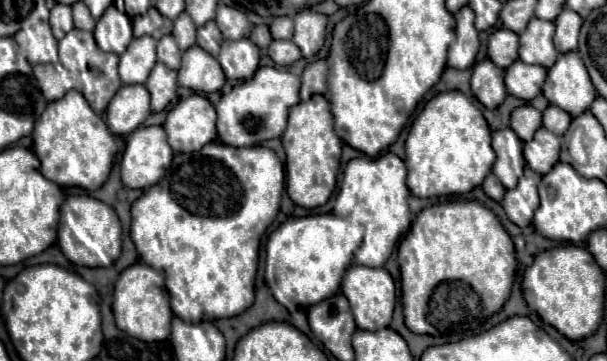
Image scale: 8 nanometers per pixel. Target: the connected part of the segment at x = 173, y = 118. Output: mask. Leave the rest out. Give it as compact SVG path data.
M192 94L168 112L164 130L174 152L200 150L216 140L216 110L208 98Z

